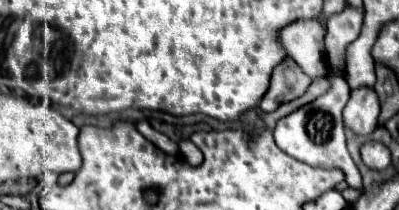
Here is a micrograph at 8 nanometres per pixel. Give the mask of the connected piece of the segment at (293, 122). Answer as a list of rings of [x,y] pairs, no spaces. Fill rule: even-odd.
[[[332,75],[332,89],[314,99],[308,105],[298,107],[290,115],[282,117],[274,127],[274,141],[276,145],[290,157],[318,167],[338,167],[346,173],[346,181],[350,187],[360,187],[362,175],[352,161],[348,147],[346,147],[346,135],[344,135],[344,123],[342,123],[342,109],[348,101],[350,87],[342,75]]]

